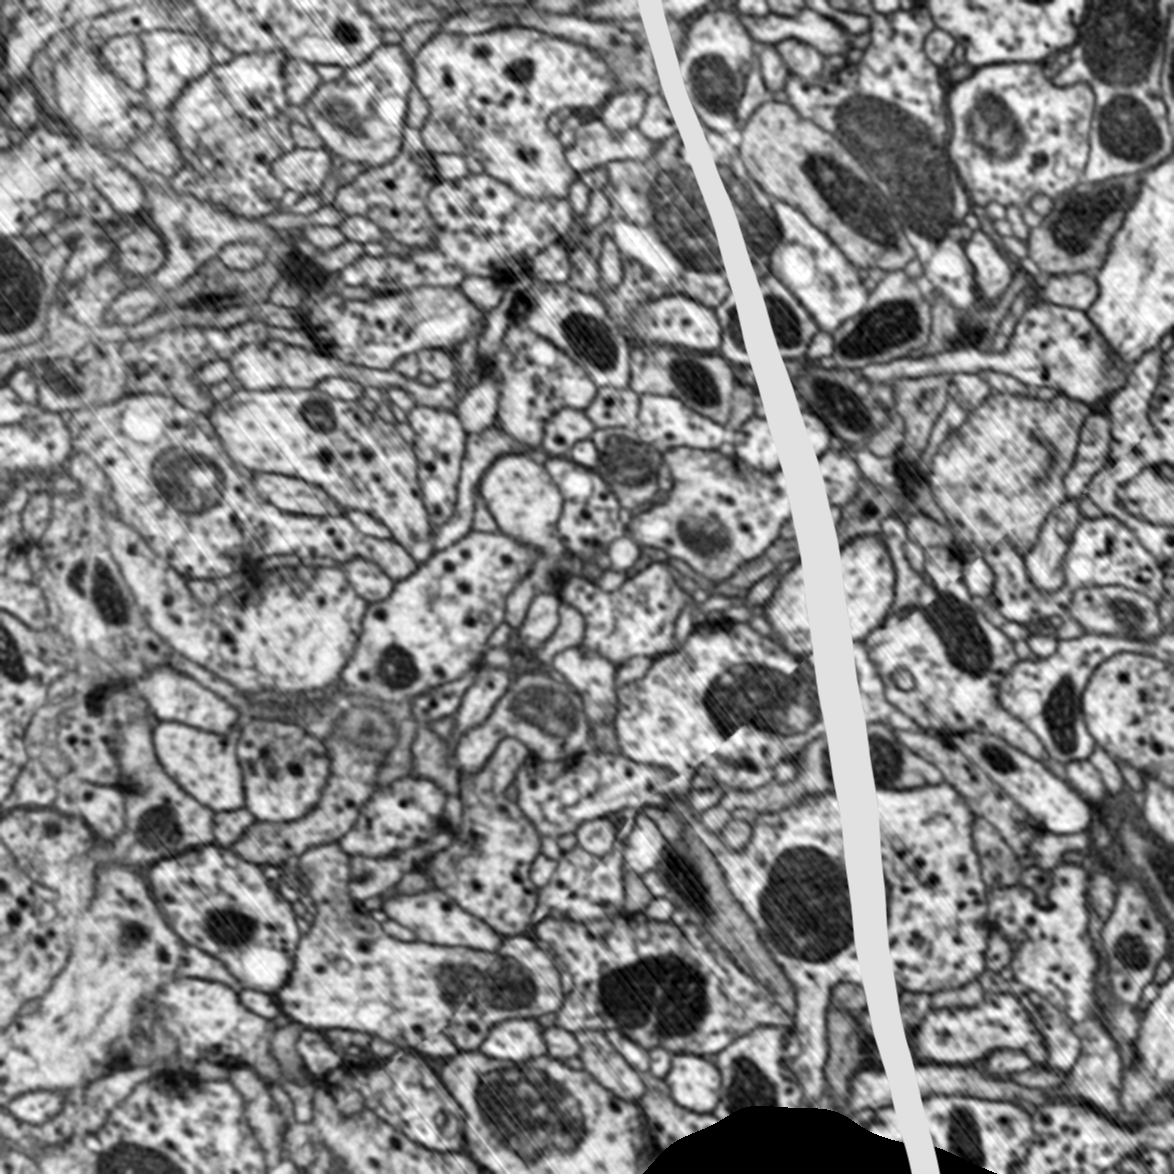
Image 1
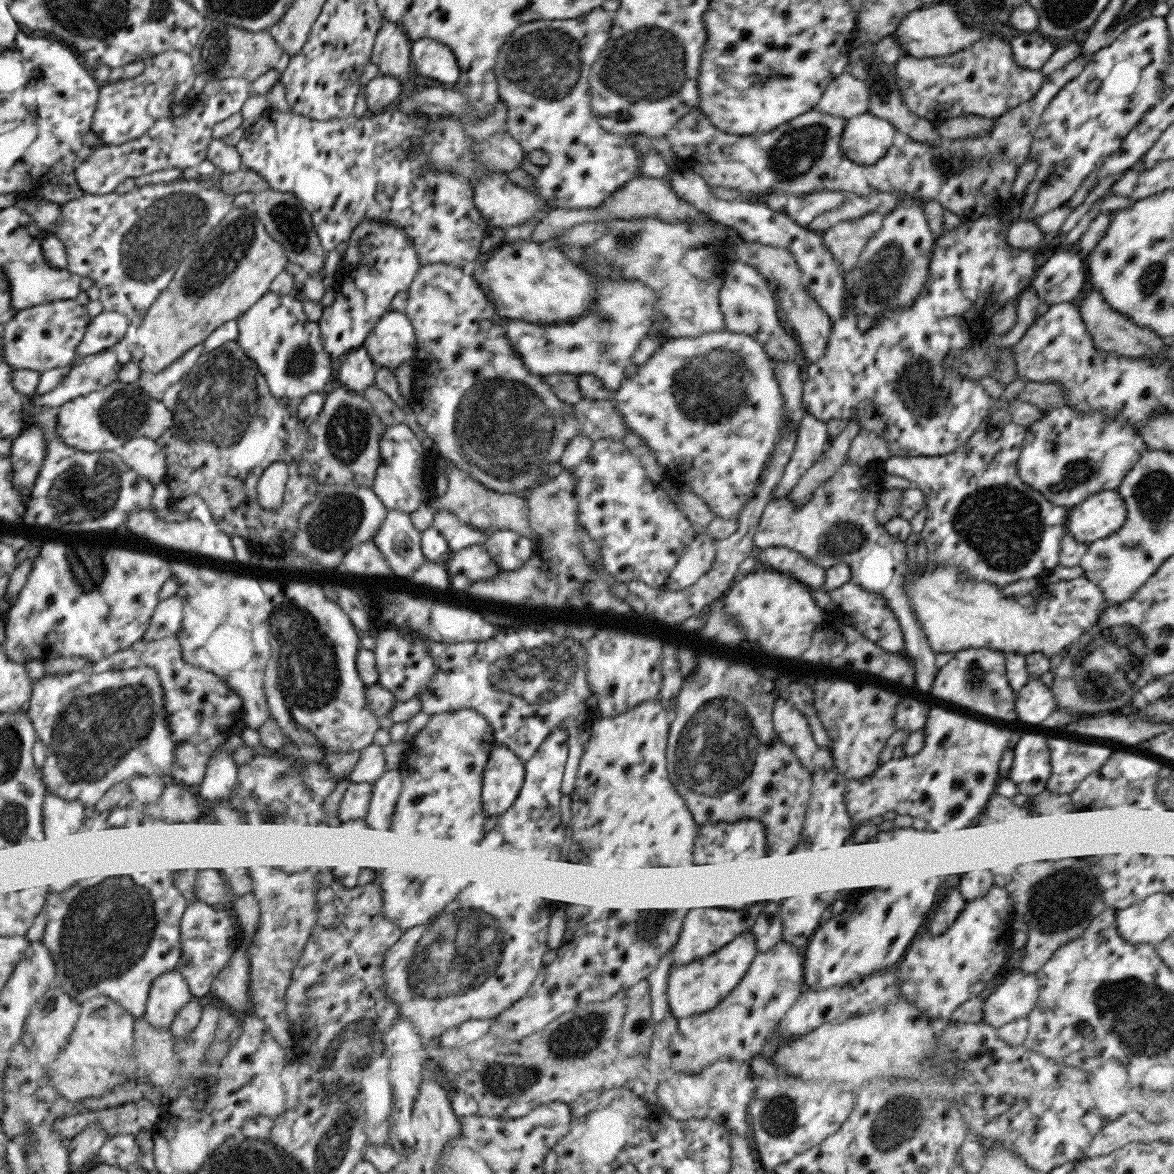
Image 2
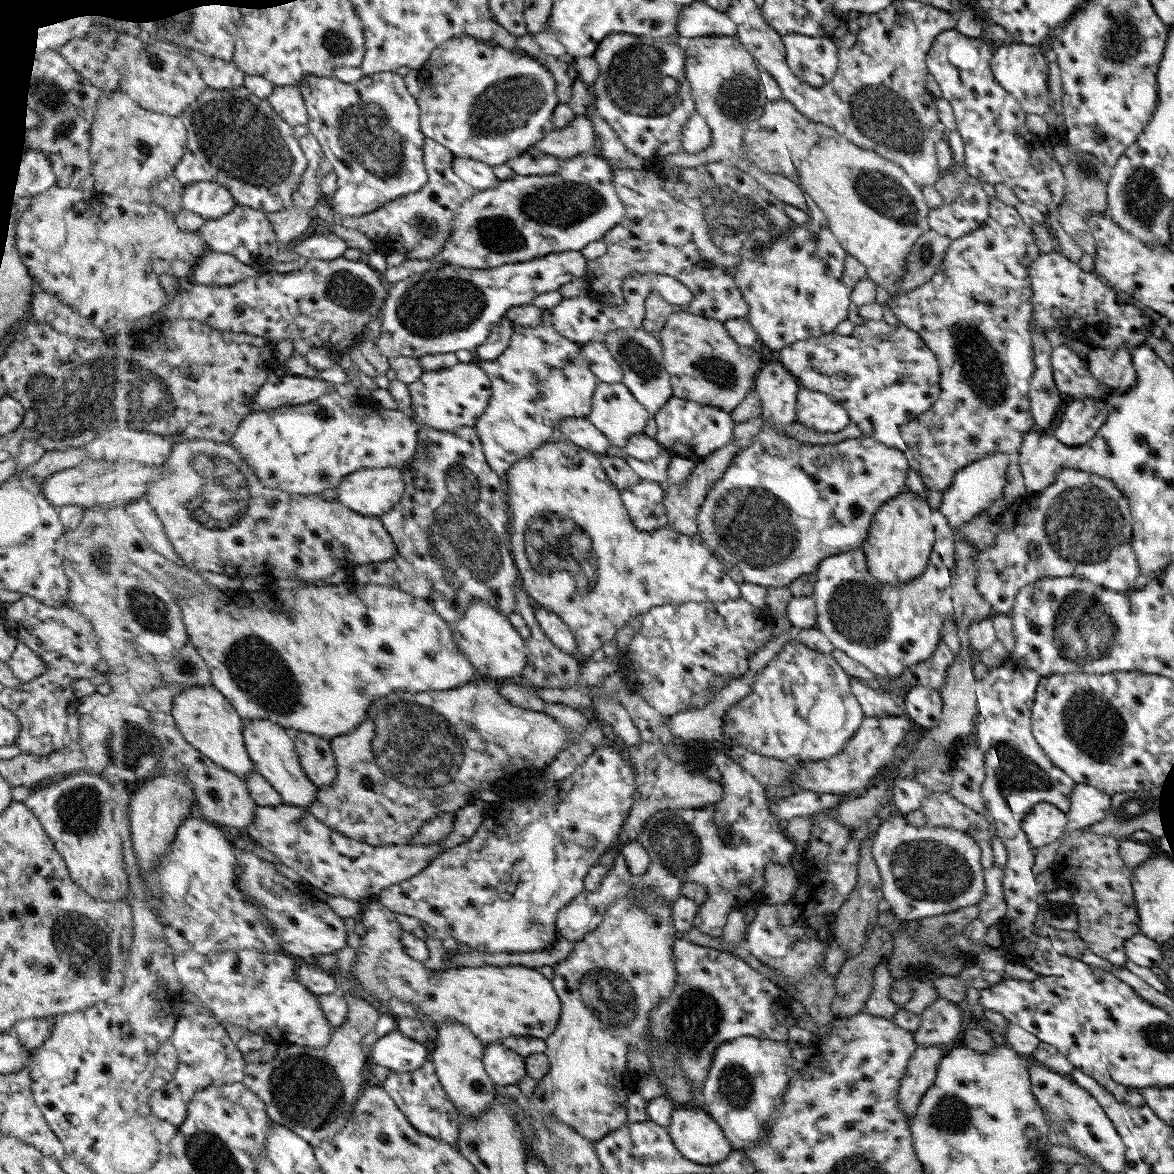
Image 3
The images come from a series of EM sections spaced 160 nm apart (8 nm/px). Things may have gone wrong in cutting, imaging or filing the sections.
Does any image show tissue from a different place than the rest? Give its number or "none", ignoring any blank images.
none

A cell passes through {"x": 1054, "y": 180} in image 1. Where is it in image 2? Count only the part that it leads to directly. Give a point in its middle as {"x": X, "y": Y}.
{"x": 125, "y": 111}

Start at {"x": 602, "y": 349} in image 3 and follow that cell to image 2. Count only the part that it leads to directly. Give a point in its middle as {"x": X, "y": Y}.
{"x": 366, "y": 560}

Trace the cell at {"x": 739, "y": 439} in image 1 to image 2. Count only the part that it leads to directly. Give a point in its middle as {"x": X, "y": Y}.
{"x": 394, "y": 339}

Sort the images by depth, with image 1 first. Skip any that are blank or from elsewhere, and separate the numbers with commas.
1, 2, 3

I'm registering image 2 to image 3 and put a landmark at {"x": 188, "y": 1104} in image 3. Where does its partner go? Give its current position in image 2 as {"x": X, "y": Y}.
{"x": 1065, "y": 1019}

